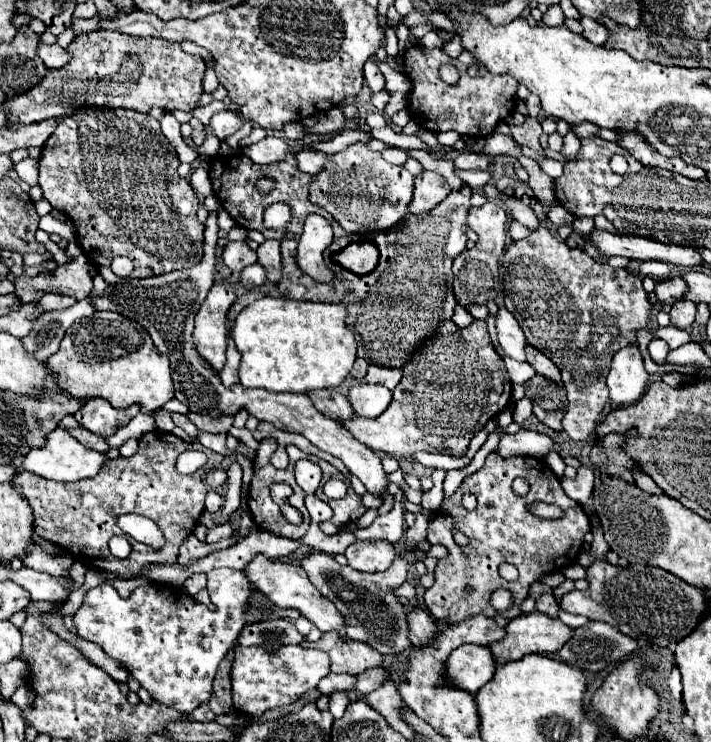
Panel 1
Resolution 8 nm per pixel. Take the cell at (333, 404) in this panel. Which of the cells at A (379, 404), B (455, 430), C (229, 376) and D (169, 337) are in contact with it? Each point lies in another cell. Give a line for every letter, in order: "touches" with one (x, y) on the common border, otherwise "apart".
A: touches (351, 405)
B: touches (349, 420)
C: apart
D: touches (321, 412)

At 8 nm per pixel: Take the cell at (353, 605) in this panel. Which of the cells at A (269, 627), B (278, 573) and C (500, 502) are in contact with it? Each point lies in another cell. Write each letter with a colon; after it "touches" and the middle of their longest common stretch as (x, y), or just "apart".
A: apart
B: touches (324, 597)
C: touches (426, 530)

